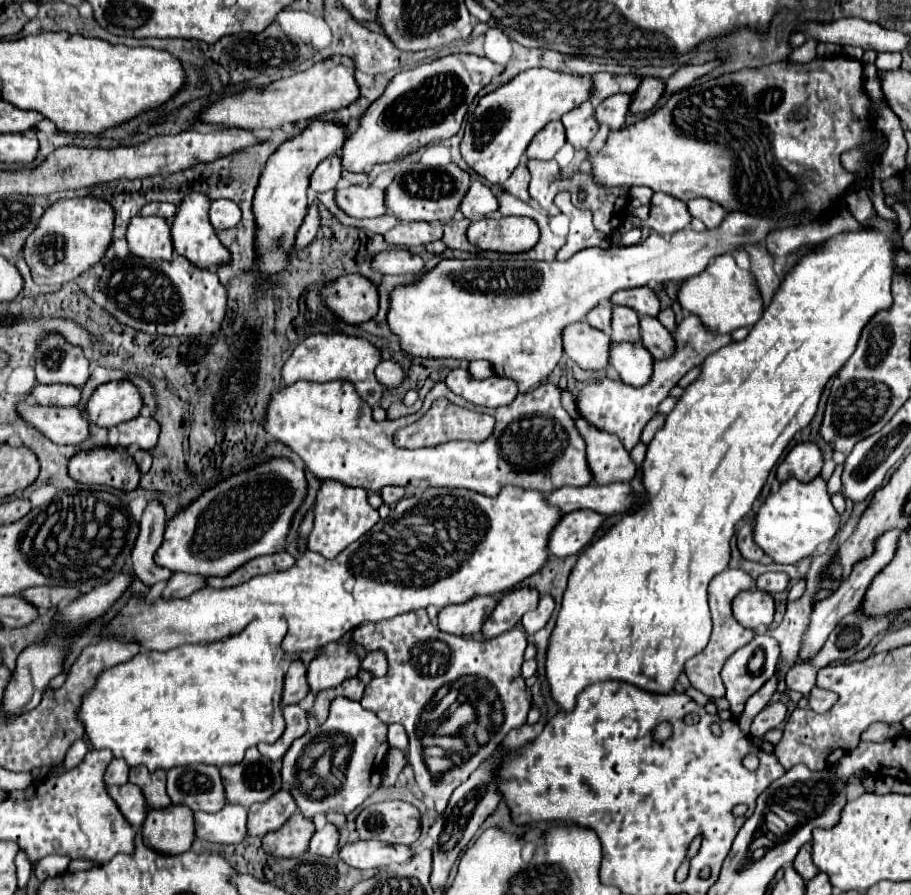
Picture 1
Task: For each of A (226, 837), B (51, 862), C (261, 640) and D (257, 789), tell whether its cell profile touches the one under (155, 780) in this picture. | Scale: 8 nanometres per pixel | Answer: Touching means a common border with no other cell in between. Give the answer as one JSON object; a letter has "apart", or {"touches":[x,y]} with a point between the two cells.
{"A":"apart","B":"apart","C":{"touches":[147,768]},"D":"apart"}

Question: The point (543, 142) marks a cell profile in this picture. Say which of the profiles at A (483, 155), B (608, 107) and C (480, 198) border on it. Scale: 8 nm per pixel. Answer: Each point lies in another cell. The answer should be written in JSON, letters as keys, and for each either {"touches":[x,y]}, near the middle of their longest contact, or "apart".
{"A":{"touches":[535,134]},"B":"apart","C":"apart"}

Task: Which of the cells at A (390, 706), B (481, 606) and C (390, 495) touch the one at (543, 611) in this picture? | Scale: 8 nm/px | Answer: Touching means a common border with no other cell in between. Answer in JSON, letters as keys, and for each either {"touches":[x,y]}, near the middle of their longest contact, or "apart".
{"A":{"touches":[524,630]},"B":"apart","C":"apart"}

